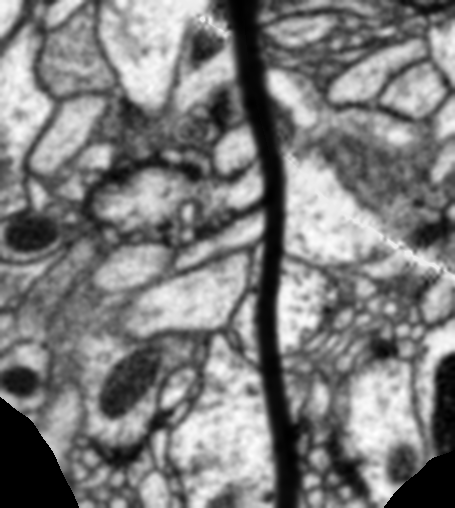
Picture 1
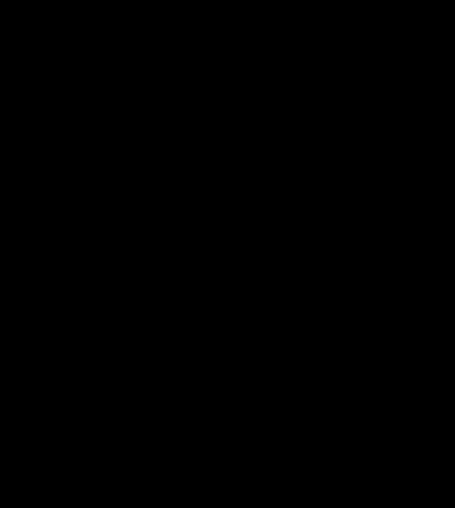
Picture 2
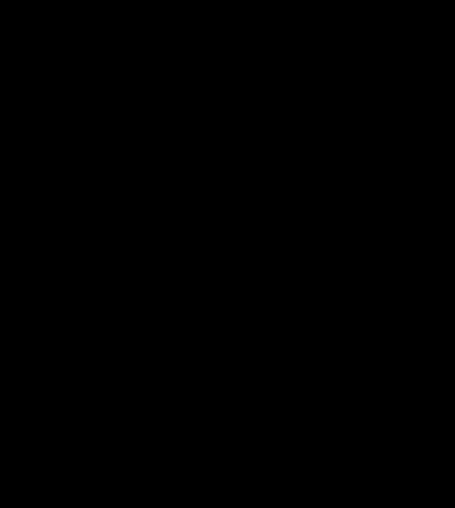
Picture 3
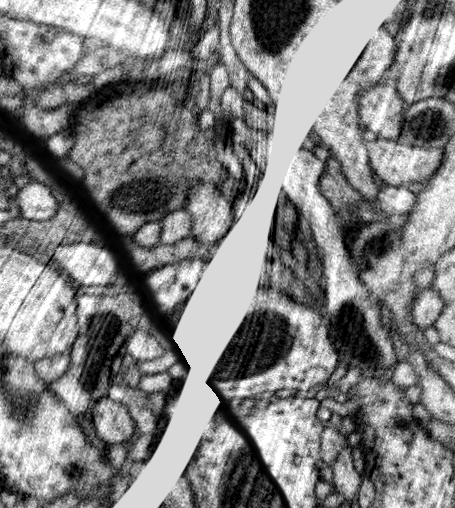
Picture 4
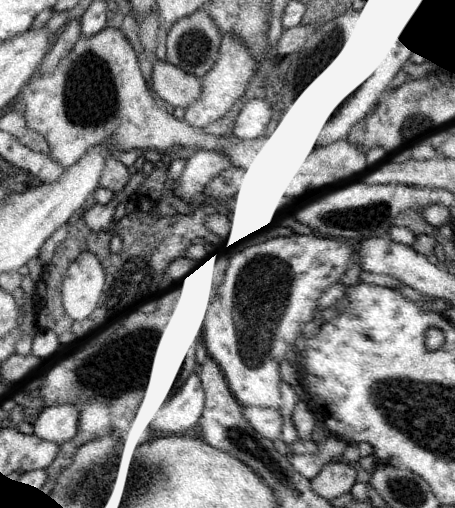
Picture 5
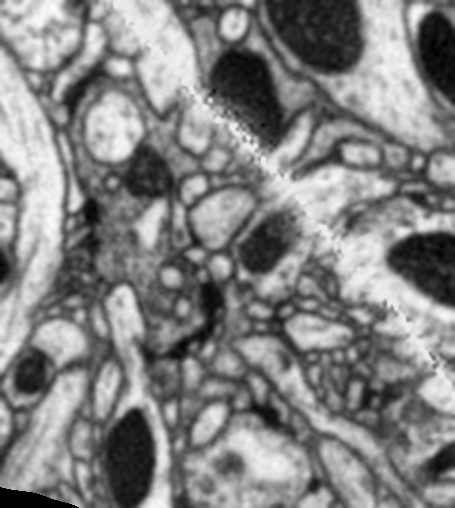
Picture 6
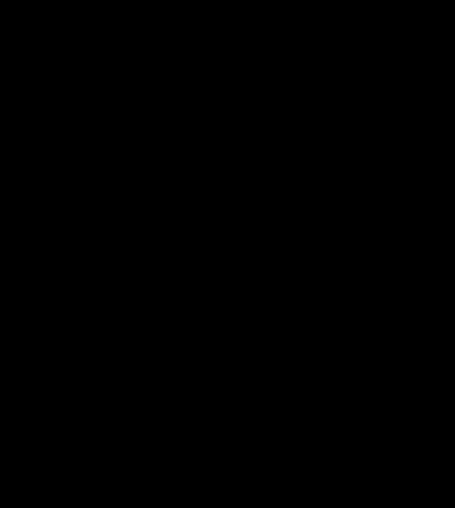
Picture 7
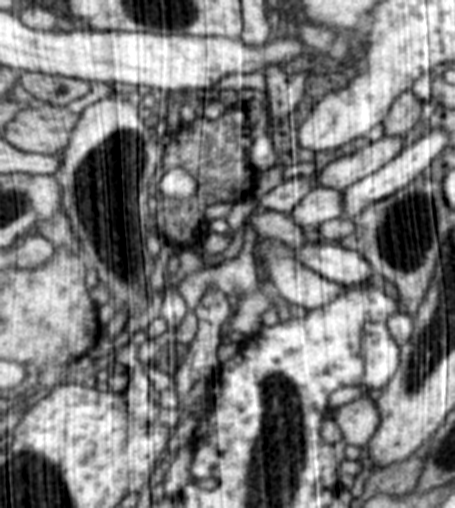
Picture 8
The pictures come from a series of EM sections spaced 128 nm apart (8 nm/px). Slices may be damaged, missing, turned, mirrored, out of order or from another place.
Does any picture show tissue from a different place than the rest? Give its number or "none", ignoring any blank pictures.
none

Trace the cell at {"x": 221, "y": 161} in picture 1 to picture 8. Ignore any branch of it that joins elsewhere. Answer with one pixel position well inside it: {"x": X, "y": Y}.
{"x": 298, "y": 285}

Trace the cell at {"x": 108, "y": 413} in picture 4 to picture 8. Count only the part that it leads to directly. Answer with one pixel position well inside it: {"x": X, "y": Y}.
{"x": 358, "y": 421}

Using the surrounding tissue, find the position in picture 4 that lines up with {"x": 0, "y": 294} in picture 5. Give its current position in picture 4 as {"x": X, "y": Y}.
{"x": 83, "y": 59}

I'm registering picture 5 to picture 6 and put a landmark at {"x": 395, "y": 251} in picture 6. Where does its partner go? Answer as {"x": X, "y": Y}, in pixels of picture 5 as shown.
{"x": 369, "y": 383}

